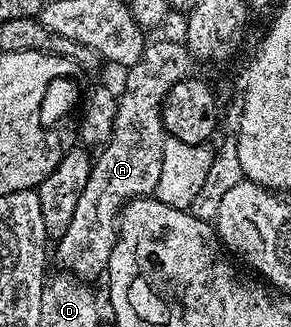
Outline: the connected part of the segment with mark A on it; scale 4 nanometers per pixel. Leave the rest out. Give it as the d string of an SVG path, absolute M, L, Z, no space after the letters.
M158 40L147 43L142 57L125 73L126 85L117 97L115 124L110 140L91 163L88 183L76 202L72 223L56 242L59 269L87 282L94 282L110 266L112 246L118 237L118 217L122 206L140 196L154 196L164 163L167 138L162 121L162 103L176 82L191 75L192 57L185 43Z

